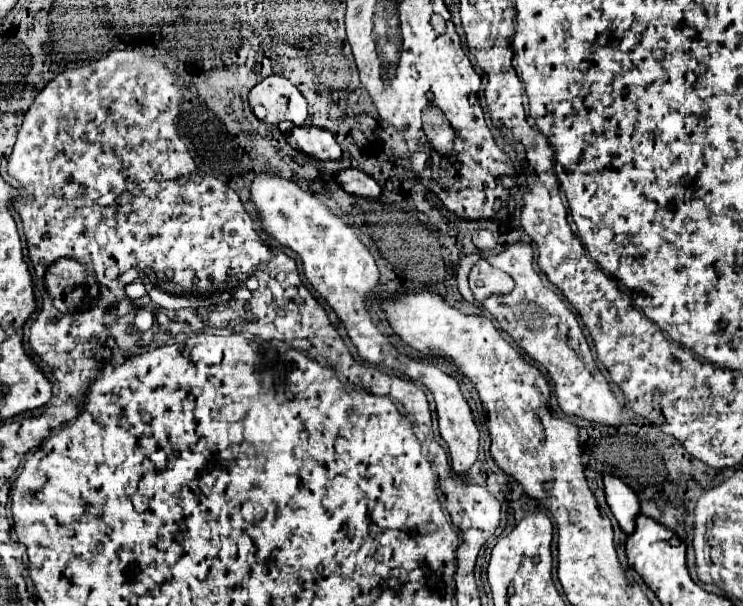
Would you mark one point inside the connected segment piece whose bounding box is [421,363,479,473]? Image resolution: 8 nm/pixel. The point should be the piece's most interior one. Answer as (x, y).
(456, 424)

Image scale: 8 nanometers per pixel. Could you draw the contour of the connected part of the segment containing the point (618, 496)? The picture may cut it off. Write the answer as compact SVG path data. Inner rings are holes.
M607 475L605 477L605 497L623 533L631 535L635 531L635 519L641 513L637 495L619 477Z

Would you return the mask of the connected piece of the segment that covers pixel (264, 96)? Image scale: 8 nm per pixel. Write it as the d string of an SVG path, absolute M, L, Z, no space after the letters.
M271 75L257 83L249 93L249 105L257 119L267 125L289 121L303 125L307 119L307 101L301 91L285 77Z

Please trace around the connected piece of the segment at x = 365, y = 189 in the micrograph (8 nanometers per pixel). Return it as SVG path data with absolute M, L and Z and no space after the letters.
M345 169L337 175L337 181L351 195L357 195L363 199L379 199L381 197L381 187L363 171Z

